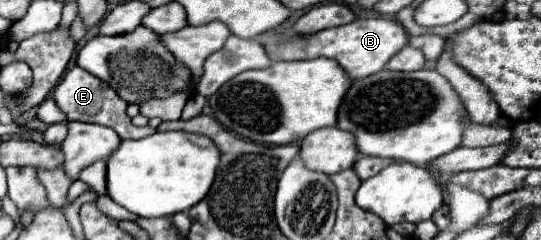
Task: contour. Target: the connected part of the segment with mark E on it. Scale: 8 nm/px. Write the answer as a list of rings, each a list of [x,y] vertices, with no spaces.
[[[74,66],[70,68],[62,80],[58,82],[58,86],[52,90],[52,96],[56,100],[56,104],[60,106],[60,110],[66,114],[68,121],[87,122],[92,124],[102,124],[102,126],[110,126],[114,128],[114,132],[124,140],[124,138],[146,138],[150,134],[154,134],[156,130],[150,126],[138,128],[132,124],[130,116],[126,114],[126,106],[128,102],[124,102],[106,82],[102,82],[100,78],[88,74],[86,70]]]

